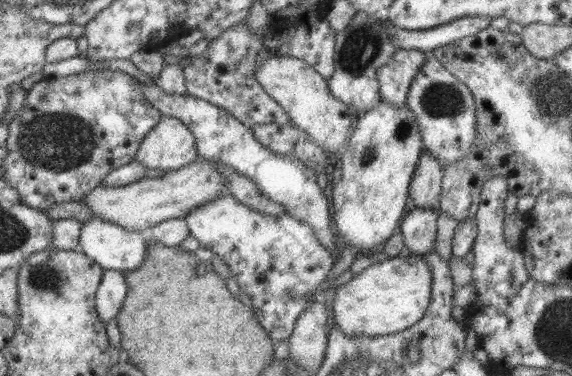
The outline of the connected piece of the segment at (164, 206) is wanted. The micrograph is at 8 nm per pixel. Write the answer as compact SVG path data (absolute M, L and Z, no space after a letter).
M198 158L178 170L166 171L160 177L142 178L122 186L95 186L78 201L87 206L94 217L115 224L126 231L141 232L169 218L182 219L188 211L195 209L195 206L224 192L226 192L225 180L213 168L212 161Z

